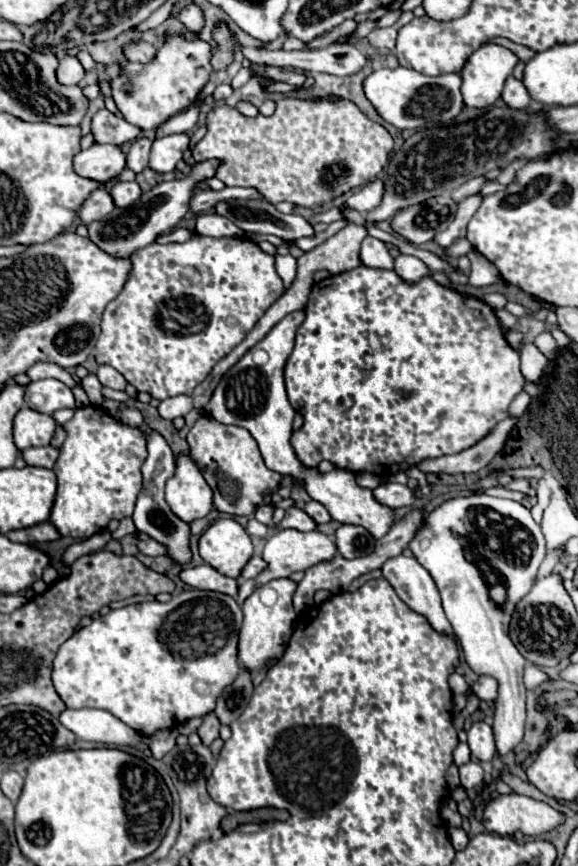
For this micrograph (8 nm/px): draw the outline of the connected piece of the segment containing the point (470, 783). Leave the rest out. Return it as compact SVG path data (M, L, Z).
M469 761L469 763L459 767L459 777L461 777L461 785L465 789L473 789L473 787L483 783L483 769L479 763Z

